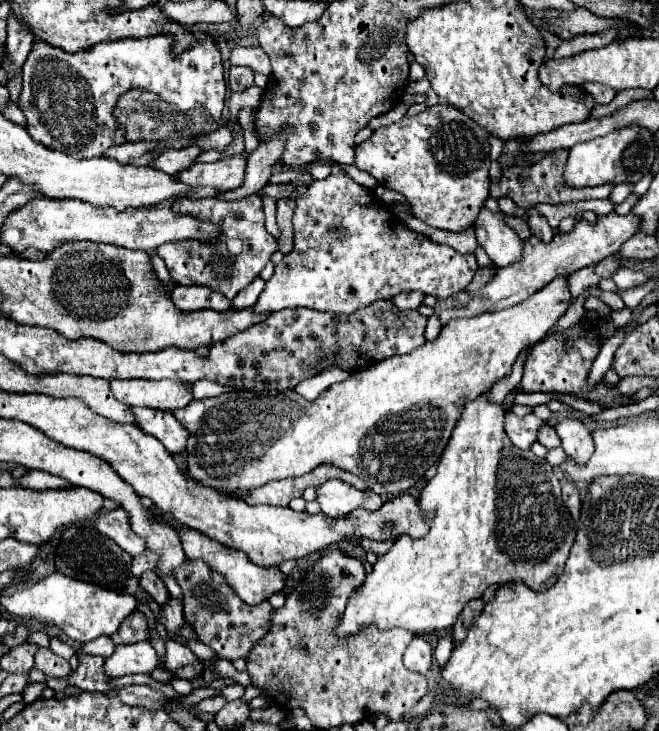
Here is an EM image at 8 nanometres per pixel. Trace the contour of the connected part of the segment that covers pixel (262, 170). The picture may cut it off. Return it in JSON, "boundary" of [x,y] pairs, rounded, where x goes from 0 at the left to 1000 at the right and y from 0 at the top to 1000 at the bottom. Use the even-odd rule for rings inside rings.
{"boundary":[[[413,193],[413,196],[395,196],[388,207],[376,212],[376,226],[373,226],[373,239],[370,250],[352,261],[331,264],[328,272],[340,275],[361,275],[373,267],[392,264],[410,245],[413,239],[413,226],[425,218],[425,207],[431,204],[428,193]]]}

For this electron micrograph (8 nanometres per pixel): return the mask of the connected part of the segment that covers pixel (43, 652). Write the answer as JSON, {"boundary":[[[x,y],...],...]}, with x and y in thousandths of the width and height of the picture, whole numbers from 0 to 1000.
{"boundary":[[[58,888],[55,893],[55,915],[61,915],[70,926],[100,926],[106,923],[106,907],[91,902],[76,888]]]}

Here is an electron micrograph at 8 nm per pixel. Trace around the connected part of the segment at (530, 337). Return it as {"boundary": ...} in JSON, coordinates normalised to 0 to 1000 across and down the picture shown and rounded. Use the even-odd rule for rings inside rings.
{"boundary":[[[850,379],[804,404],[798,412],[771,423],[713,436],[689,436],[671,447],[662,466],[646,466],[637,477],[613,488],[592,488],[537,508],[531,518],[498,529],[476,549],[464,549],[449,540],[446,532],[395,538],[367,535],[291,549],[279,560],[261,562],[288,592],[282,609],[285,653],[310,666],[355,677],[358,672],[379,672],[419,655],[458,653],[483,636],[507,636],[549,653],[574,677],[616,674],[649,639],[665,633],[686,584],[692,581],[692,568],[698,568],[698,540],[704,540],[704,535],[710,535],[710,540],[741,535],[756,518],[774,510],[786,483],[795,475],[816,469],[859,428],[868,409],[859,387],[859,379]]]}

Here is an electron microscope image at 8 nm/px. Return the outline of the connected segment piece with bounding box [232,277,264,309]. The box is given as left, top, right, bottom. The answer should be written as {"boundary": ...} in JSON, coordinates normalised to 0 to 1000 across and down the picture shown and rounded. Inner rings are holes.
{"boundary":[[[388,379],[370,398],[364,398],[364,404],[358,404],[358,409],[352,412],[352,423],[385,420],[385,415],[392,412],[398,395],[401,395],[401,382],[398,379]]]}

